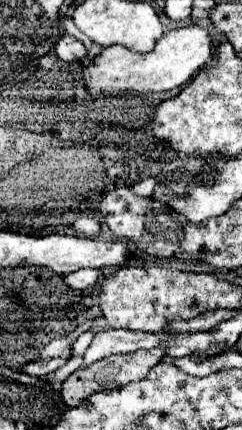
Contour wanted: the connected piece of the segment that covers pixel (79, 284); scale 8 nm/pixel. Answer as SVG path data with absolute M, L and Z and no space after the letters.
M80 269L80 271L74 271L74 273L64 275L64 281L68 285L72 285L74 289L84 291L84 289L94 287L100 281L100 275L102 275L100 269Z

